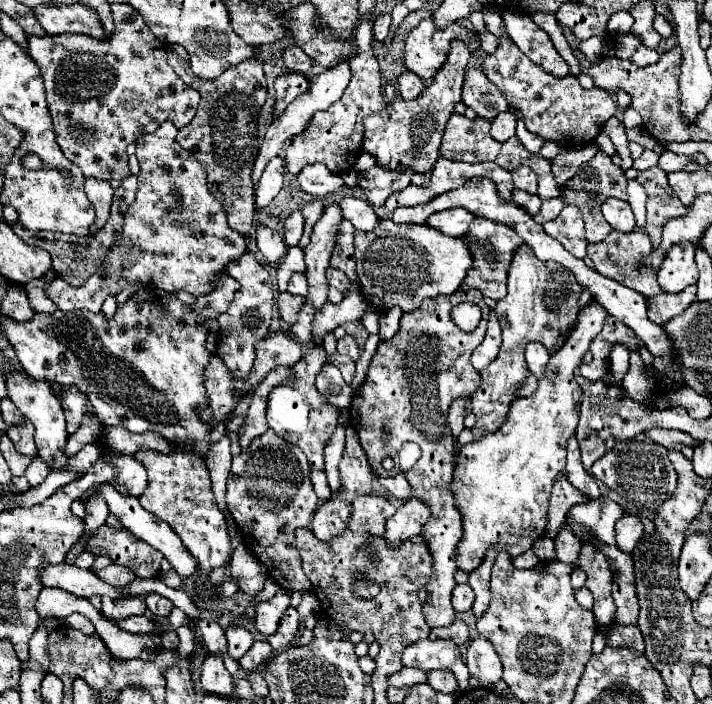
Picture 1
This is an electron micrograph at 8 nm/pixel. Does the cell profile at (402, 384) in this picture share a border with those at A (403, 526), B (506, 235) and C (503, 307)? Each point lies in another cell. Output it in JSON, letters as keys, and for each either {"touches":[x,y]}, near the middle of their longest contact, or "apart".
{"A":{"touches":[429,508]},"B":{"touches":[474,288]},"C":{"touches":[479,383]}}

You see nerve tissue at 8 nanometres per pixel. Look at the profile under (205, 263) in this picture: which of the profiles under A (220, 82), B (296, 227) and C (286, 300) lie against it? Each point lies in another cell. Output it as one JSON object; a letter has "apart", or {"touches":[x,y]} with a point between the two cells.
{"A":{"touches":[207,185]},"B":"apart","C":"apart"}

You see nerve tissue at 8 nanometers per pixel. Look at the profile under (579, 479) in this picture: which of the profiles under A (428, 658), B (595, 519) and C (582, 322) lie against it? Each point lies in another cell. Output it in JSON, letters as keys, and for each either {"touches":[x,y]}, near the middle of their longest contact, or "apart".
{"A":"apart","B":{"touches":[593,498]},"C":{"touches":[566,453]}}

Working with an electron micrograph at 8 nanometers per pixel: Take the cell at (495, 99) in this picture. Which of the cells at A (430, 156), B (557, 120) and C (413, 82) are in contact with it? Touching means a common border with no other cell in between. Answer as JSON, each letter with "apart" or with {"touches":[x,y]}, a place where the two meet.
{"A":{"touches":[463,82]},"B":{"touches":[495,86]},"C":"apart"}

